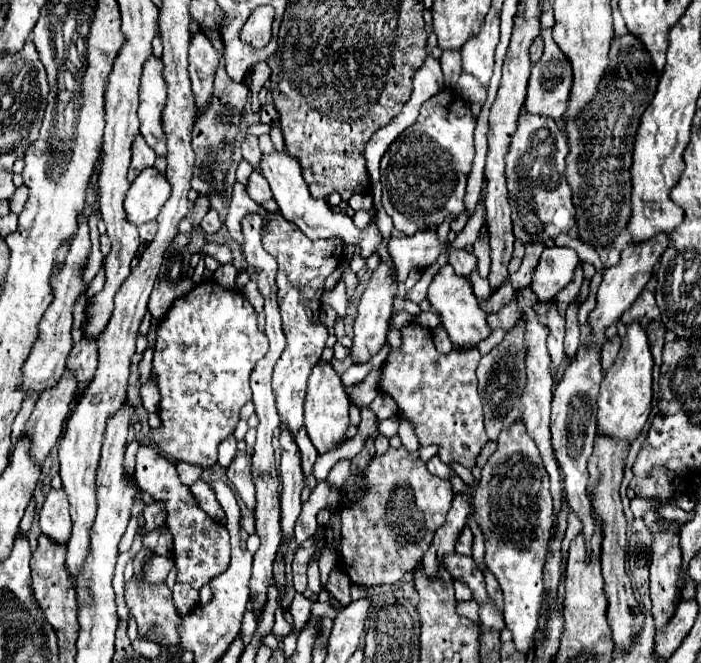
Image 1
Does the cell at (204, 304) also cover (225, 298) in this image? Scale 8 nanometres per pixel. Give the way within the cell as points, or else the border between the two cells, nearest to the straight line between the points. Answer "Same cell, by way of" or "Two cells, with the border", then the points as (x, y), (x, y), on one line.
Same cell, by way of (215, 316)

